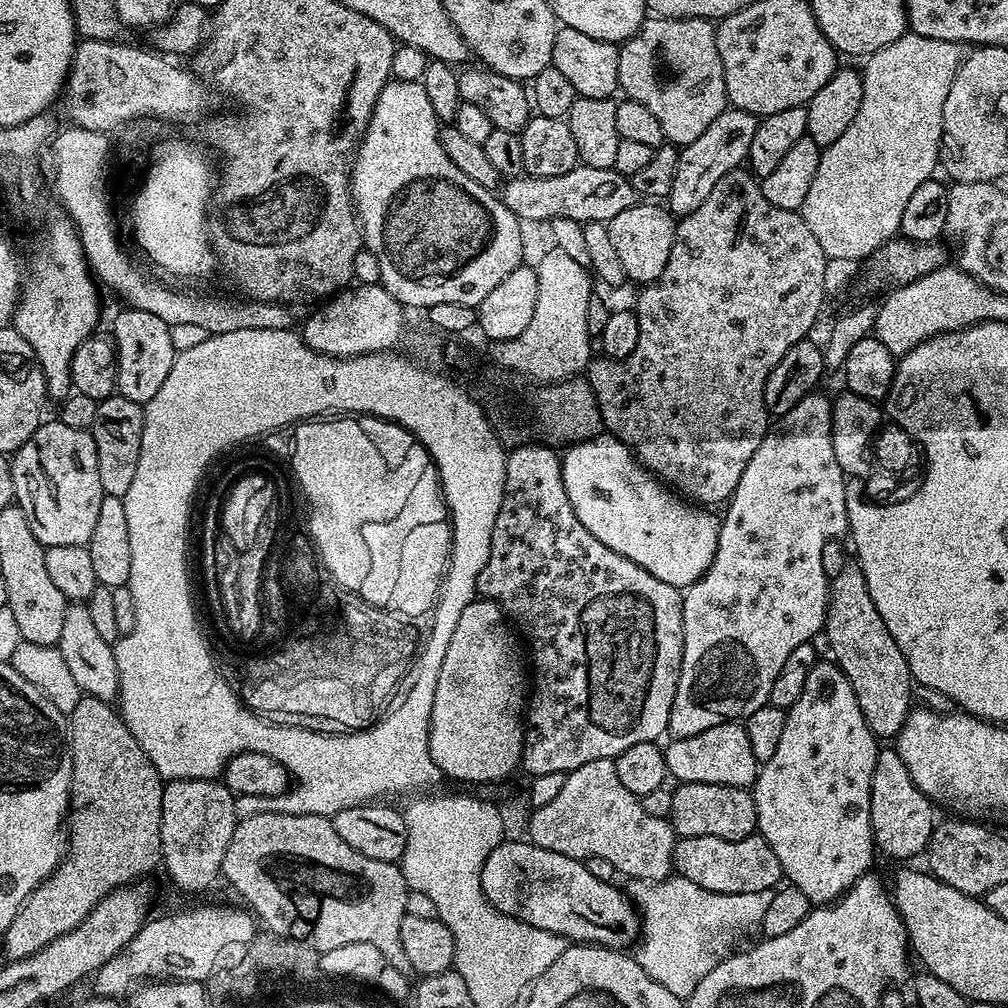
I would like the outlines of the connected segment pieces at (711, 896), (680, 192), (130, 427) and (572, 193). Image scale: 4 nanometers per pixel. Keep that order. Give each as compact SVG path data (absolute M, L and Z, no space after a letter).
M679 874L651 882L632 878L627 884L628 898L636 905L640 917L640 934L634 948L636 960L658 986L666 986L670 994L682 1001L687 1001L698 982L729 955L730 947L720 940L720 932L728 936L735 928L755 929L770 907L773 894L773 890L754 890L754 894L719 896L716 892L702 890L698 882L690 882L690 878Z
M731 106L724 109L694 142L683 145L679 149L678 170L674 170L674 186L670 186L670 194L666 197L666 207L673 217L683 218L694 214L706 198L710 198L710 190L718 186L718 182L726 174L737 171L747 161L750 141L754 138L754 130L758 117L746 110L738 110Z
M113 394L101 400L97 406L97 413L94 415L94 422L91 426L94 446L98 454L98 482L102 482L102 490L106 496L119 496L121 498L130 490L134 483L134 474L138 471L138 458L142 450L142 430L144 429L143 407L132 396L121 396Z
M577 166L568 174L558 177L536 177L527 174L514 176L503 181L498 195L500 201L514 213L521 222L544 220L550 222L559 216L574 218L580 224L599 224L622 214L630 206L638 203L638 194L631 179L615 168L598 170Z

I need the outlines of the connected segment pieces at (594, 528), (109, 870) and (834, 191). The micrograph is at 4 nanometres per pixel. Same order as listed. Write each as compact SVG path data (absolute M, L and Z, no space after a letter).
M611 434L573 443L564 450L560 469L562 482L566 486L566 498L570 498L570 506L574 506L578 522L582 522L582 526L586 526L586 530L590 530L590 534L602 542L602 546L610 546L610 550L622 554L622 558L654 574L654 578L670 582L670 586L681 590L688 589L698 582L698 578L702 578L702 574L706 574L718 550L721 517L712 513L715 511L697 506L669 490L632 455L632 449Z
M81 695L70 715L70 743L72 745L72 798L70 801L70 831L68 851L60 865L26 898L20 913L2 933L7 959L21 960L38 954L56 938L62 938L82 923L102 898L116 888L139 881L161 863L160 827L162 826L162 794L165 781L146 758L142 746L130 734L123 716L109 701Z
M909 31L863 61L862 106L858 106L854 122L846 126L846 134L821 151L814 182L810 182L810 194L806 194L806 202L798 210L814 238L818 238L825 257L864 262L899 233L907 200L922 182L933 179L932 171L940 160L940 140L945 139L946 94L950 94L950 86L965 55L965 49L959 44L922 38L917 32Z

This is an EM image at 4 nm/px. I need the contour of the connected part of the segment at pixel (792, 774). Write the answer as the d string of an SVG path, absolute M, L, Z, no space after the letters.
M817 662L806 677L806 686L798 694L798 702L786 712L786 730L778 742L770 762L759 765L756 783L751 789L756 803L758 835L778 854L784 871L783 879L811 900L813 905L828 906L840 899L859 876L873 867L872 823L870 822L870 778L874 778L874 762L878 737L866 726L858 698L835 662Z

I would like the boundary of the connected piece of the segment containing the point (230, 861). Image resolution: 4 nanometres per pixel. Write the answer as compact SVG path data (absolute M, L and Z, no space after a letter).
M265 810L265 812L256 812L253 816L246 817L245 820L243 817L236 825L234 838L230 838L230 846L226 846L226 858L222 858L220 870L223 879L225 881L228 879L229 886L245 900L243 903L255 913L259 923L274 935L308 944L318 953L334 950L334 946L346 946L350 942L370 942L370 946L378 946L378 950L382 950L386 962L390 962L390 966L394 966L394 970L405 974L412 972L410 958L406 958L406 950L402 950L402 934L400 931L402 930L402 918L407 910L406 898L409 887L403 872L400 871L399 863L378 862L374 858L366 858L366 854L358 854L358 850L353 850L347 842L342 842L342 837L334 830L332 821L327 815L302 814L299 816L298 814Z

